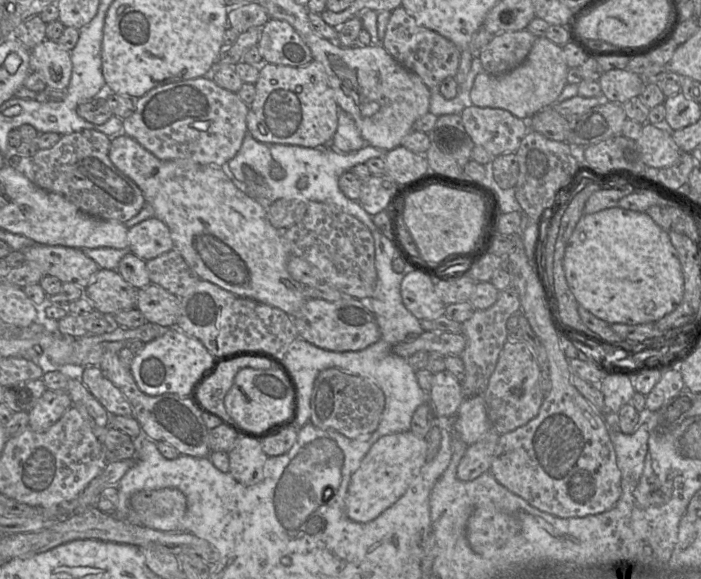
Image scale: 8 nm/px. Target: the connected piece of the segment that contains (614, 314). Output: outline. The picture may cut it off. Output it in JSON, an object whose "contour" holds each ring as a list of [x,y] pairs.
{"contour":[[[615,207],[582,215],[567,242],[563,268],[577,304],[609,324],[657,322],[679,305],[684,294],[682,268],[670,237],[646,212]]]}

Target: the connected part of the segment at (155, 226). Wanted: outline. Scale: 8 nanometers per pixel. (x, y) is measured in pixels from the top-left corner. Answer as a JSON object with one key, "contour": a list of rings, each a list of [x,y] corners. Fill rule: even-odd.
{"contour":[[[154,216],[129,228],[127,238],[129,251],[144,261],[174,249],[169,228]]]}

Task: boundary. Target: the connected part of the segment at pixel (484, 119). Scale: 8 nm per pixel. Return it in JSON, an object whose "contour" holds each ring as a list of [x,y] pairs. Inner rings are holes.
{"contour":[[[468,105],[460,116],[475,146],[483,147],[494,157],[515,153],[529,131],[526,120],[503,109]]]}

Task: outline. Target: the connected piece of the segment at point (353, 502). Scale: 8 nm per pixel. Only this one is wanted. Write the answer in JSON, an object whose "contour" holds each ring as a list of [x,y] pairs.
{"contour":[[[411,431],[381,437],[351,478],[346,504],[349,519],[357,523],[368,523],[395,504],[428,462],[427,452],[426,438],[420,438]]]}

